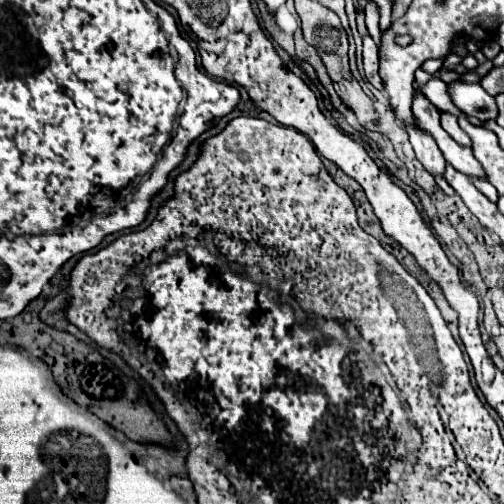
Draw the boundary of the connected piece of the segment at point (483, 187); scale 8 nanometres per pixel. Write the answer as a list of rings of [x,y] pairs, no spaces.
[[[470,177],[470,181],[472,181],[490,201],[494,201],[494,203],[498,201],[498,193],[496,193],[496,189],[490,185],[488,179],[482,179],[482,177],[474,177],[474,179],[472,179],[472,177]]]

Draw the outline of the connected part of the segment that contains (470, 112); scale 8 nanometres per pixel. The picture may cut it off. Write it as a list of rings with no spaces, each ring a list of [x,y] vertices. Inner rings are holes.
[[[462,79],[450,81],[446,85],[446,93],[448,93],[450,101],[468,117],[476,117],[480,121],[498,117],[494,97],[484,91],[480,81],[476,81],[476,83],[466,83]]]

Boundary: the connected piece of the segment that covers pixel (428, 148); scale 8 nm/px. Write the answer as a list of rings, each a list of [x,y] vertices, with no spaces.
[[[414,121],[414,127],[406,129],[410,135],[410,143],[416,151],[418,161],[424,165],[424,169],[434,175],[434,177],[444,177],[444,167],[446,167],[446,159],[442,157],[440,149],[436,147],[434,139],[430,135],[426,135],[424,131],[420,131],[418,123]]]

